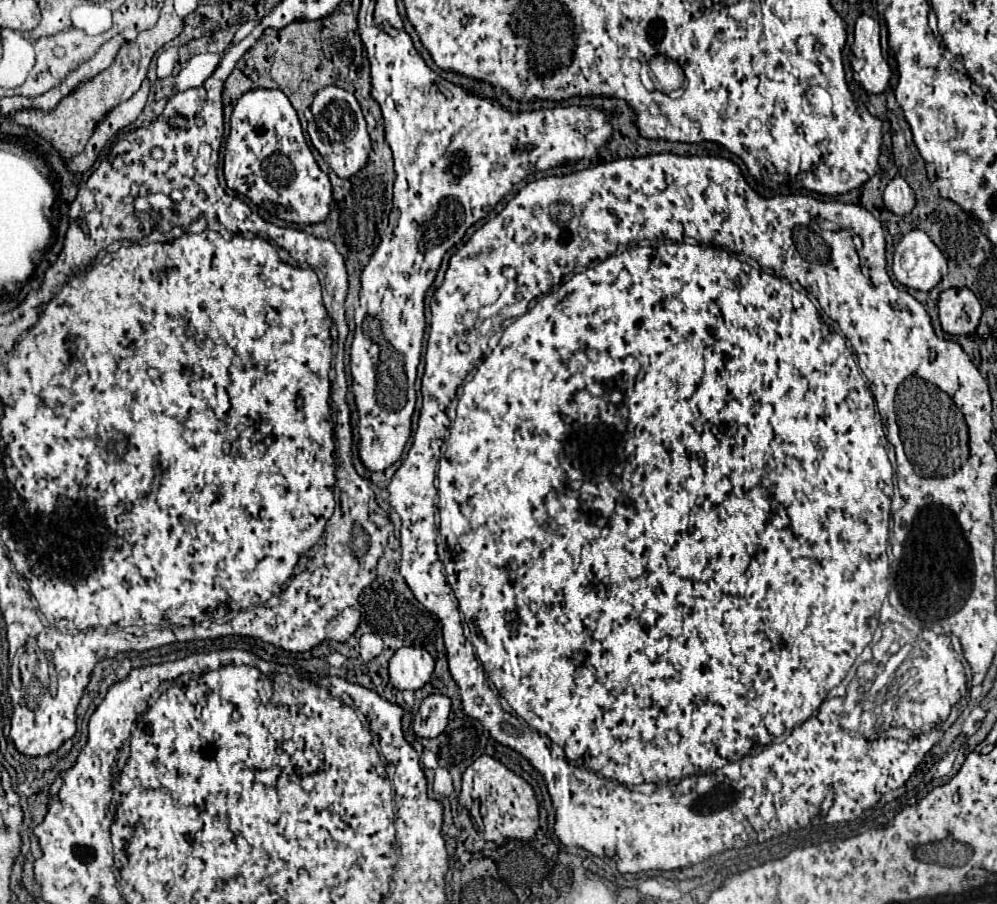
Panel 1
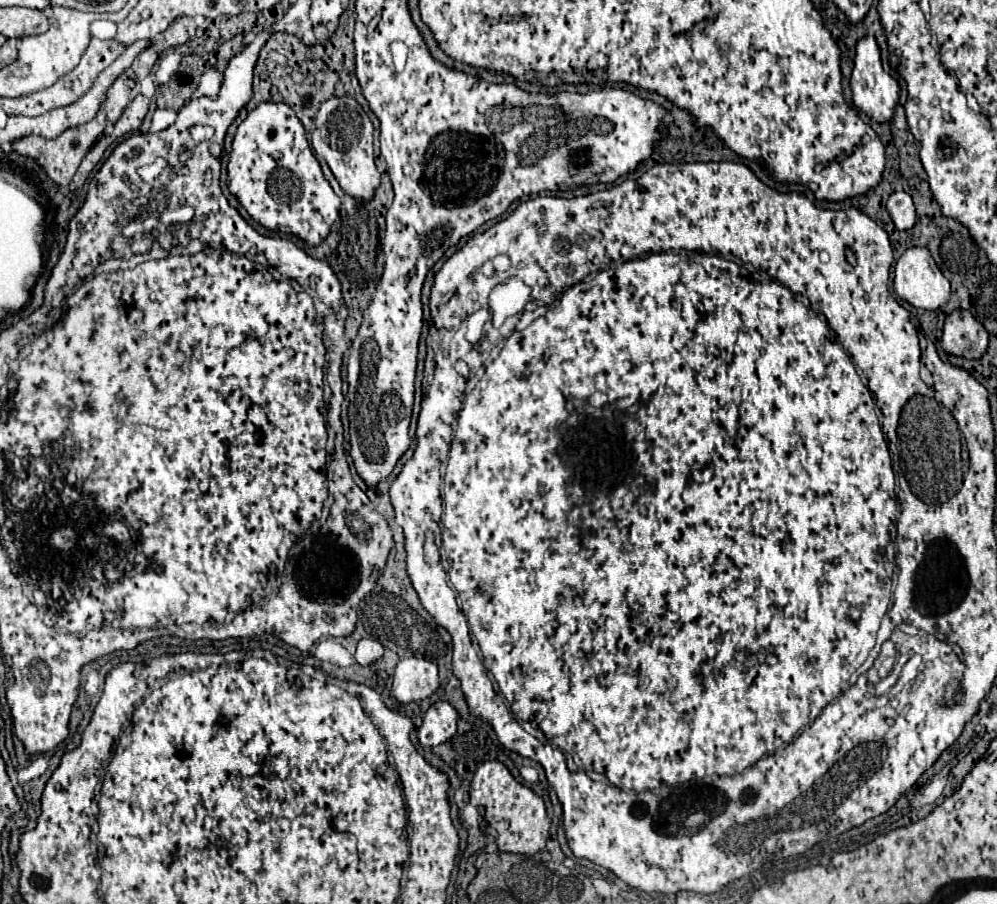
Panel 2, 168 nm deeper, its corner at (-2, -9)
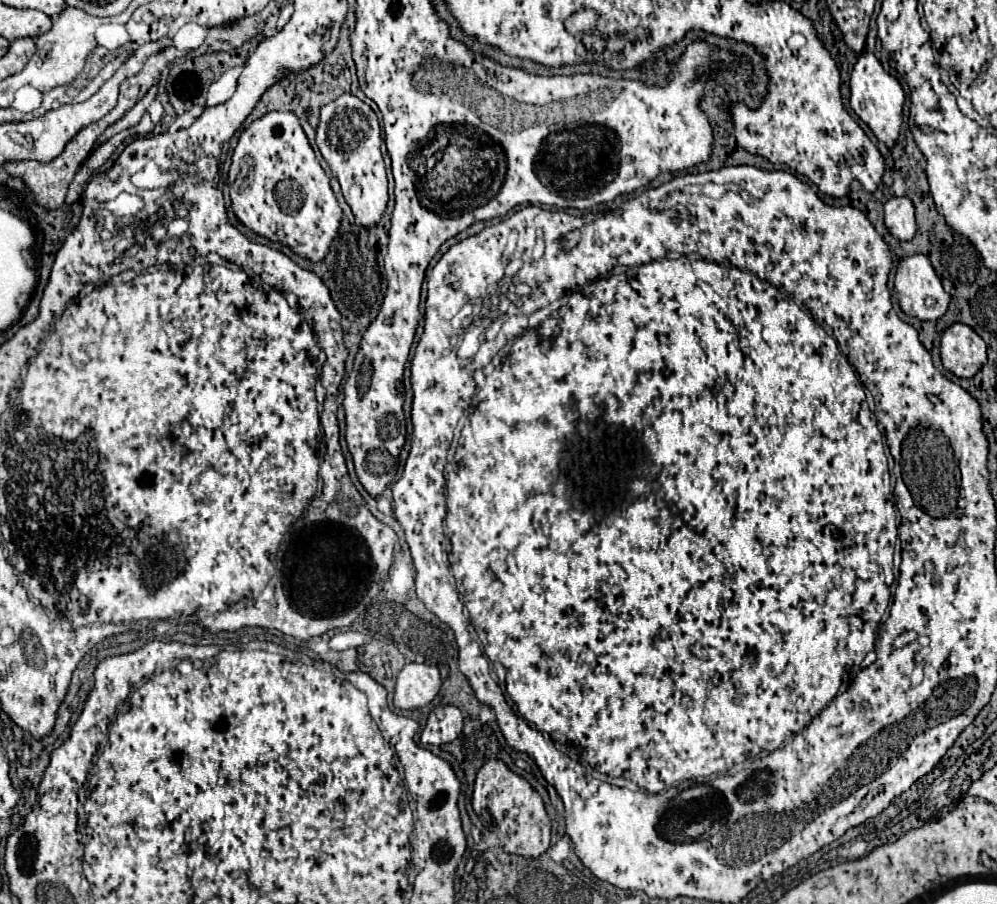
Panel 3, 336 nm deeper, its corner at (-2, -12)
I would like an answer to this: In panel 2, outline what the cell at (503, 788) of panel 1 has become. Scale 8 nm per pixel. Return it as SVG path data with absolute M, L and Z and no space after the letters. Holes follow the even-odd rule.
M487 761L475 771L469 789L469 799L473 805L481 805L485 809L485 819L497 831L495 843L501 851L535 855L545 847L551 827L546 807L539 795L535 795L529 787L513 779L513 775L503 763Z

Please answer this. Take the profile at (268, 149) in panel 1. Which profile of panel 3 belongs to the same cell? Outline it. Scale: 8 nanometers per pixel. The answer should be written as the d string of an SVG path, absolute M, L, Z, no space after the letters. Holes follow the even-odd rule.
M269 112L243 130L229 170L229 196L235 216L251 232L281 242L311 262L327 256L343 218L329 178L293 112Z

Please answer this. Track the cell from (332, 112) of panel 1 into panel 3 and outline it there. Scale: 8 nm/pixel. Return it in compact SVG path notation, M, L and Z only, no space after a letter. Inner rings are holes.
M341 94L337 100L321 108L321 122L317 126L317 146L325 162L331 168L331 174L339 180L345 202L351 206L357 226L373 228L381 222L381 216L387 208L387 174L381 156L381 128L377 114L353 94Z

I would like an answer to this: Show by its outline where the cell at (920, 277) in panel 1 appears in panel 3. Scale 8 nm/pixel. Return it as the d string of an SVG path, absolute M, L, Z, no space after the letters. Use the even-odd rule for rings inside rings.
M917 254L903 258L895 274L895 290L899 292L899 306L907 316L919 320L937 320L947 312L949 294L943 290L927 256ZM933 296L937 300L935 308L925 308L923 300Z

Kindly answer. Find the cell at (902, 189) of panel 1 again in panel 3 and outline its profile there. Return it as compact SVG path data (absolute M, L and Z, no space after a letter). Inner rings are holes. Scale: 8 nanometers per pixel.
M905 196L903 198L891 198L885 204L885 226L901 242L911 240L917 232L913 202Z

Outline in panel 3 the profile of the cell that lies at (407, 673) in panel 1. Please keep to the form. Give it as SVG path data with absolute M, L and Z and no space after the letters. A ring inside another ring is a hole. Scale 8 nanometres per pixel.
M409 662L397 676L393 704L401 710L413 710L427 706L441 688L441 676L437 666Z

